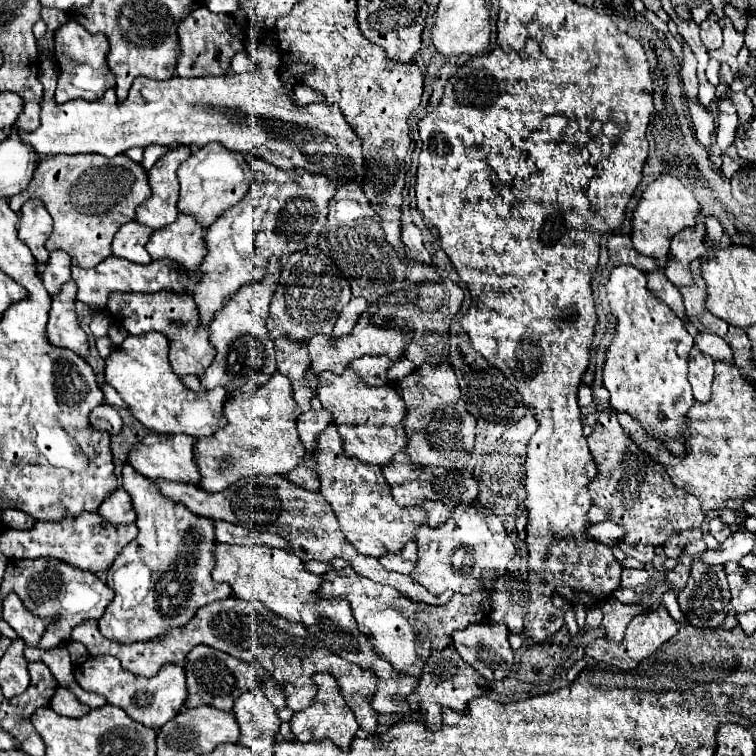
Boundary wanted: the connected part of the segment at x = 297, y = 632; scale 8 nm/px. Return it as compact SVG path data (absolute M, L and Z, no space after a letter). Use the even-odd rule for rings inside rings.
M228 597L224 601L216 601L210 603L202 609L198 609L196 617L186 625L186 627L178 627L174 631L170 631L164 639L158 641L146 641L146 643L132 643L132 645L122 645L122 643L114 643L106 637L102 637L98 633L98 625L94 619L78 625L72 633L74 641L80 641L86 645L90 655L114 655L122 661L122 667L134 675L142 675L142 677L154 677L162 665L166 663L174 663L174 665L182 665L182 661L186 659L186 653L194 647L194 645L210 645L214 649L222 649L238 659L250 661L248 657L252 657L252 661L258 661L272 679L276 679L286 695L286 707L290 707L292 711L302 711L310 705L310 701L314 699L316 693L316 685L312 685L312 673L330 673L342 693L346 703L350 705L350 709L356 715L356 721L360 723L360 727L364 731L368 731L370 735L376 733L376 713L372 711L368 697L374 693L376 689L376 677L362 669L360 665L354 665L350 661L338 659L336 655L332 655L330 651L326 651L324 647L318 645L318 641L310 635L310 631L302 625L302 623L290 623L284 617L278 617L276 613L268 611L268 609L258 609L254 611L252 607L248 607L248 601L238 599L238 597Z

